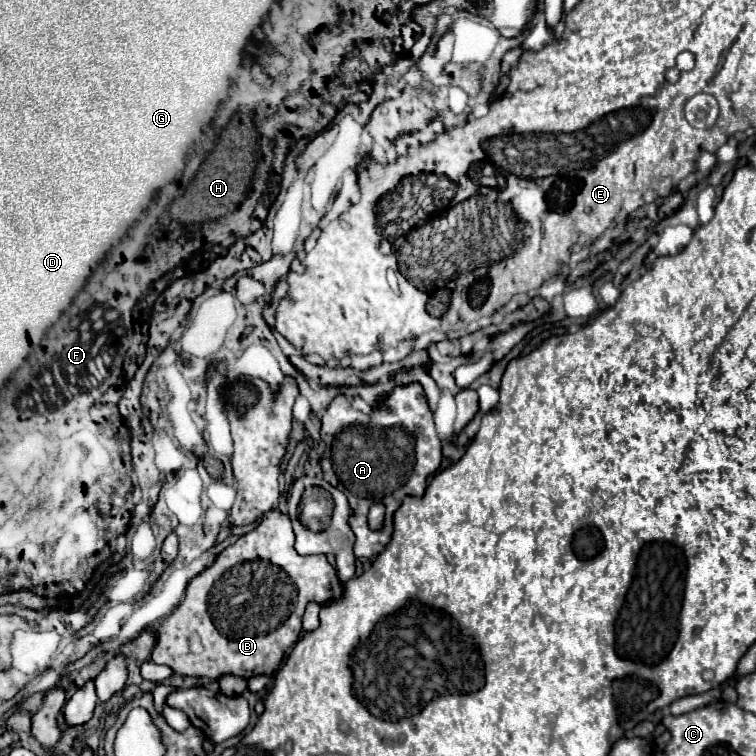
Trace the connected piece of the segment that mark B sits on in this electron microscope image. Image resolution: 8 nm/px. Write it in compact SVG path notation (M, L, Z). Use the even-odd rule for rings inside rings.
M270 510L266 516L262 516L260 524L252 532L240 536L238 542L222 550L210 568L188 580L184 602L158 628L152 662L172 668L172 672L178 676L214 680L224 674L234 674L246 680L258 674L272 676L280 668L286 650L298 640L302 632L300 622L308 602L318 602L322 606L328 600L342 598L342 594L344 586L338 580L334 566L328 566L326 556L296 554L290 518L276 510ZM194 634L200 638L200 642L194 642Z

